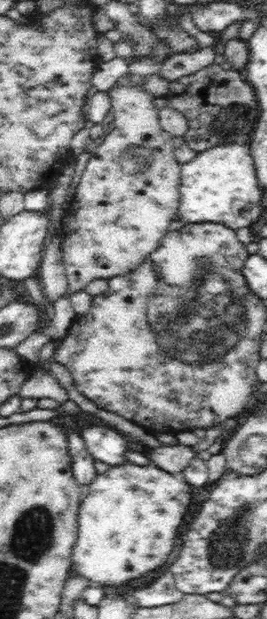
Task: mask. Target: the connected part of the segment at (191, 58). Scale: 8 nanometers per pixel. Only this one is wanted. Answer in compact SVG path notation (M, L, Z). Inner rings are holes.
M222 31L218 33L220 37L215 38L214 44L210 47L201 48L198 52L192 52L192 54L186 52L186 54L175 53L170 56L162 62L162 68L158 70L157 74L164 79L174 81L211 65L215 55L219 53Z

